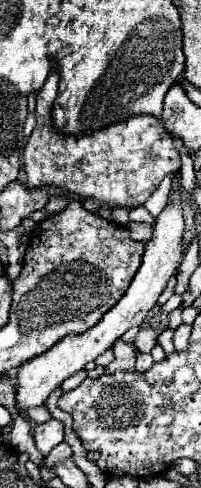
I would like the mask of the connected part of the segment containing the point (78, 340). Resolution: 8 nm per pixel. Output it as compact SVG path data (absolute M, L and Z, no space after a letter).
M175 173L173 183L171 183L171 193L167 199L167 205L163 207L163 211L155 217L155 223L151 225L151 239L145 243L145 253L141 259L141 267L135 273L127 293L121 297L121 301L109 309L101 321L81 333L81 335L67 335L65 339L57 341L49 351L41 353L39 357L33 357L31 361L23 363L17 375L17 409L29 409L29 407L37 407L43 405L45 399L73 373L81 371L87 363L95 361L99 355L103 355L109 347L113 347L113 343L131 327L139 327L145 319L145 315L153 309L153 305L157 303L161 291L165 289L167 281L171 275L177 273L177 267L183 259L183 233L185 233L185 219L183 219L183 201L181 201L181 183L179 183L179 173Z

